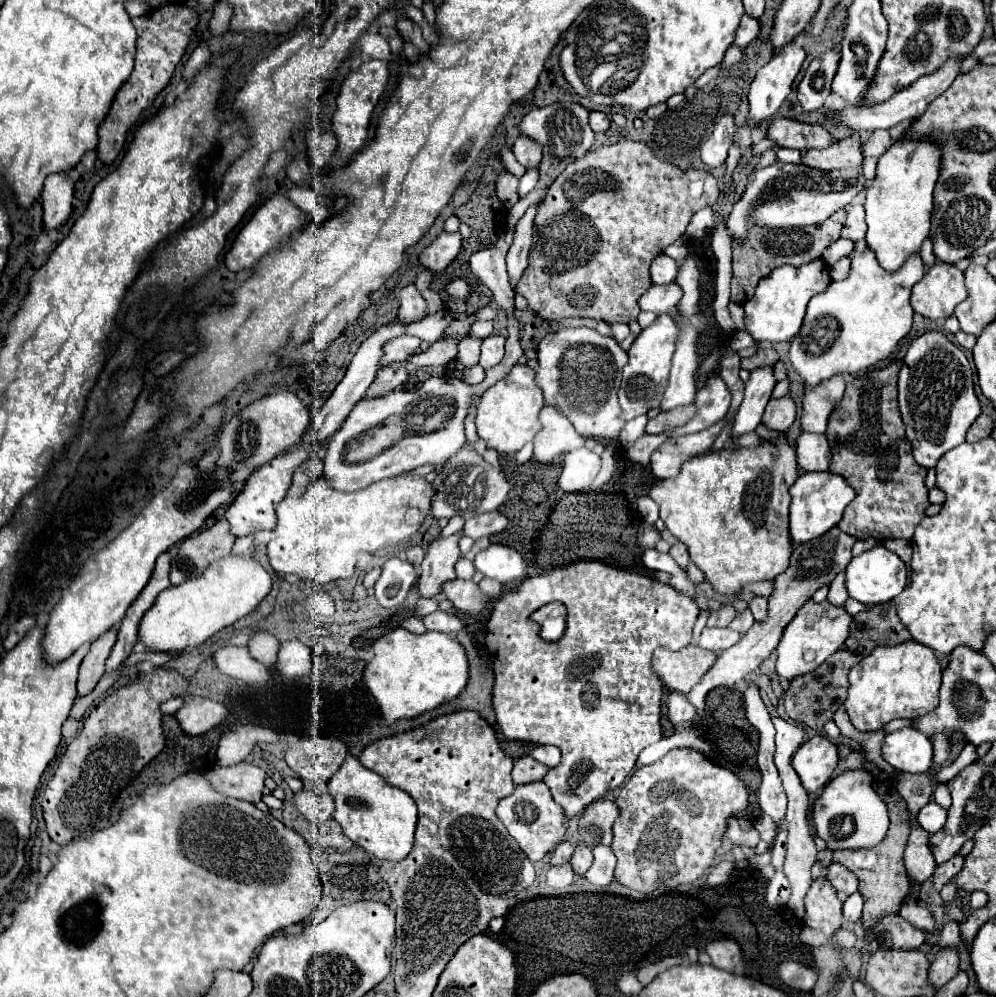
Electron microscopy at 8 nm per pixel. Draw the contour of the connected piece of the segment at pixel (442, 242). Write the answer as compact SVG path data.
M442 232L438 238L424 248L420 254L420 264L430 268L432 272L442 272L460 252L462 236L460 232Z

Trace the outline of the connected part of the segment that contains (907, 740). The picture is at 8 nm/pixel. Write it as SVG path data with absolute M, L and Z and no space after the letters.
M902 728L886 734L882 756L896 770L922 774L932 766L932 740L914 728Z

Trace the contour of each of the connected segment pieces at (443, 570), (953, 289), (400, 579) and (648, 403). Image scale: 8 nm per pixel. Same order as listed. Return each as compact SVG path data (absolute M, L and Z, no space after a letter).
M460 530L448 538L436 538L428 546L428 552L422 562L422 574L418 580L418 588L424 598L432 598L440 592L442 582L456 578L454 564L460 558L458 542L462 536L464 532Z
M936 260L924 274L924 278L912 288L914 312L934 322L952 316L954 308L966 298L964 276L954 264Z
M390 558L382 566L382 574L374 586L376 600L384 608L398 606L406 600L408 590L416 580L418 580L418 574L412 564L400 560L400 558Z
M666 312L660 314L656 322L650 328L642 330L640 336L634 340L632 348L628 350L630 360L622 370L622 386L618 390L624 418L636 418L640 414L646 414L650 408L658 408L668 384L670 362L676 350L676 334L680 334L680 326L676 326L676 322L672 322L672 314Z

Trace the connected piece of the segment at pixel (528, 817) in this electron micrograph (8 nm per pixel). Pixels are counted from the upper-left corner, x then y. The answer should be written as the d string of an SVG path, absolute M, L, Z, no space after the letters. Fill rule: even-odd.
M544 782L516 786L516 790L510 796L500 800L496 810L498 810L496 816L500 818L500 822L506 826L510 836L520 844L520 848L528 854L528 858L532 862L544 860L556 848L556 844L564 838L566 828L568 828L564 810L554 802L554 798Z

